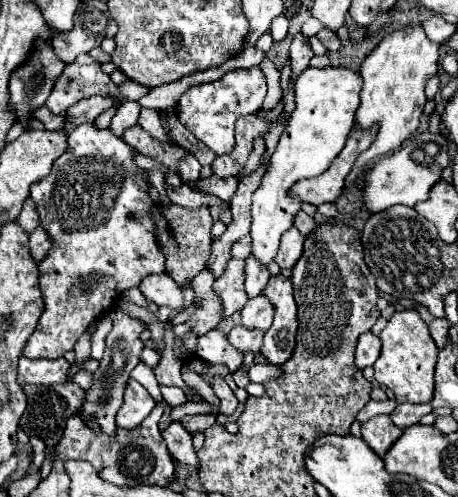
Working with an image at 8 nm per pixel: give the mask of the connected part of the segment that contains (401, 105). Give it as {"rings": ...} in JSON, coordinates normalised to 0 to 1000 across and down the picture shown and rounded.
{"rings":[[[897,48],[889,56],[845,68],[793,121],[784,141],[793,157],[788,213],[779,221],[775,245],[788,249],[788,258],[797,262],[814,249],[828,249],[828,266],[810,298],[779,318],[779,330],[806,330],[823,314],[858,310],[910,262],[924,213],[932,205],[928,165],[954,149],[954,137],[959,89],[932,76],[919,48]]]}

